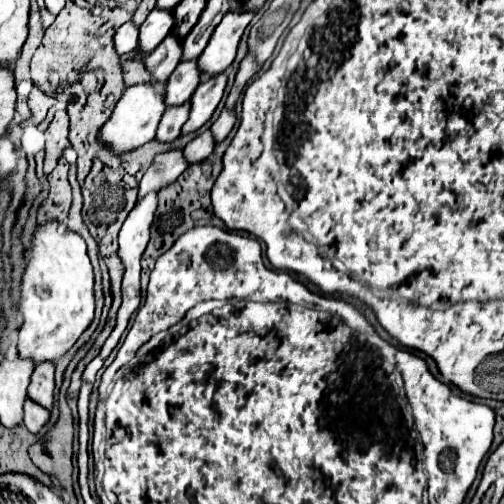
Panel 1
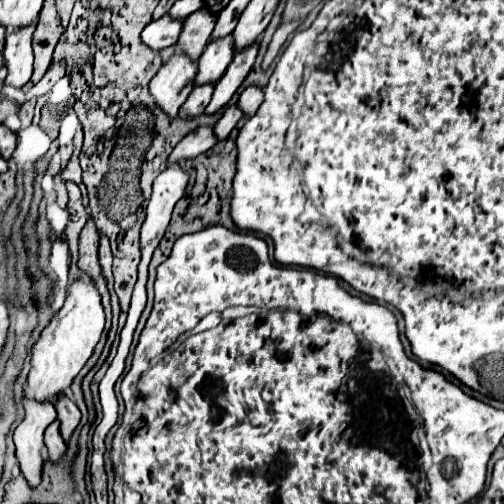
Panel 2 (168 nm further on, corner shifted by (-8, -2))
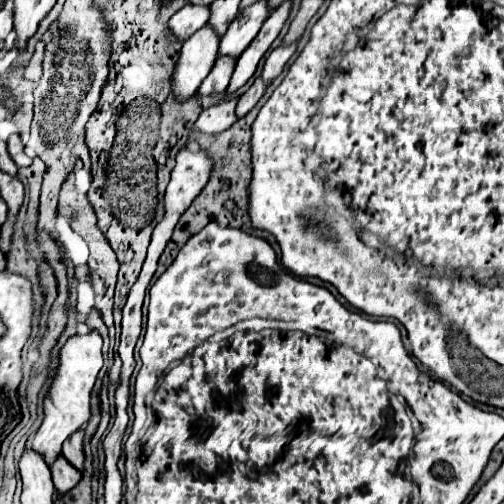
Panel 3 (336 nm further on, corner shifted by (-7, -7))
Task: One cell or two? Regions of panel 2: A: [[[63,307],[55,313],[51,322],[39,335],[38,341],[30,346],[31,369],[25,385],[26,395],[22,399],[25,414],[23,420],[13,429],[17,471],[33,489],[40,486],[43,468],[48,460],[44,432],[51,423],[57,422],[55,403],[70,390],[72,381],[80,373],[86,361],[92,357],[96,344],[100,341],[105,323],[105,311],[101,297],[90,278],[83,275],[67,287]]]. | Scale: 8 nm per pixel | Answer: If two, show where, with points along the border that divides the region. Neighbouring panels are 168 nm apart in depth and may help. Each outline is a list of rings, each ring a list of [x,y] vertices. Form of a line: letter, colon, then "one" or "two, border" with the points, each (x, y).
A: two, border (26, 394), (35, 401), (53, 405)

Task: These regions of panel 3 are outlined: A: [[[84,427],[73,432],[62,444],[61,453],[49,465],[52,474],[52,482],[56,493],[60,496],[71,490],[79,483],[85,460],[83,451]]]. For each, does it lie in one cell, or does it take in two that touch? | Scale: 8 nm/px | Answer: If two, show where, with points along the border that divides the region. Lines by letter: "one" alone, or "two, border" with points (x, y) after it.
A: two, border (61, 452), (72, 465), (81, 471)

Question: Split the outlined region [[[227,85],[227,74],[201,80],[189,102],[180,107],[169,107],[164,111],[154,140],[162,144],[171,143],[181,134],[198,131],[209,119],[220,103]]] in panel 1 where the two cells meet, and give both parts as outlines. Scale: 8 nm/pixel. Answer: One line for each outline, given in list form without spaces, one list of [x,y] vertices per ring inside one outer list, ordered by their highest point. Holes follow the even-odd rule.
[[[227,74],[201,80],[189,101],[189,117],[182,126],[181,134],[198,131],[209,119],[220,103],[227,85]]]
[[[189,102],[180,105],[180,107],[169,107],[164,111],[154,140],[162,144],[171,143],[181,135],[182,126],[189,117]]]

